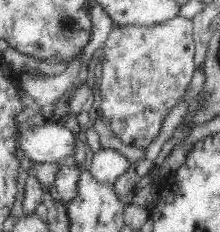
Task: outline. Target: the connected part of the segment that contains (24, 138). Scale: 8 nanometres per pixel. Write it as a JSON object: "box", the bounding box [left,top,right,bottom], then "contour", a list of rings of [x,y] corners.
{"box":[16,122,75,163],"contour":[[[50,122],[40,127],[26,124],[20,126],[16,136],[17,148],[31,159],[32,163],[62,163],[69,155],[74,155],[75,137],[65,126]]]}

